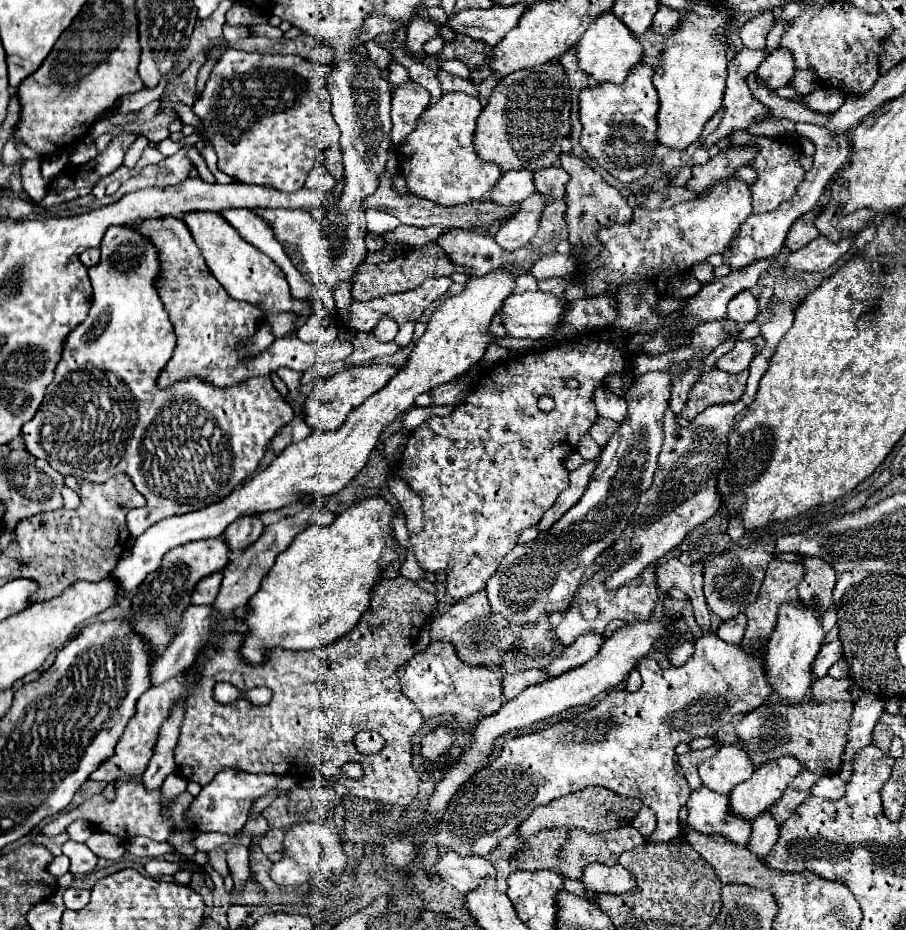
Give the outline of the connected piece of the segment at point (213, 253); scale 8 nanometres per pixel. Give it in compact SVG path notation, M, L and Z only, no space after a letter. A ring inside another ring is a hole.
M190 213L184 217L184 223L200 247L210 273L218 279L218 283L228 291L232 299L260 307L266 317L278 313L294 313L296 317L308 319L312 315L310 301L298 301L290 295L290 287L282 269L276 267L268 255L260 253L260 249L248 245L218 213Z

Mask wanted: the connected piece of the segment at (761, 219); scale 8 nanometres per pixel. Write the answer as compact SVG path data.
M796 123L796 133L798 135L804 135L804 137L810 137L812 143L816 145L814 165L812 165L810 171L804 173L804 181L800 183L800 187L796 189L796 195L790 201L784 201L784 205L780 205L772 213L750 215L744 221L744 225L740 225L740 235L736 233L736 237L730 243L730 249L726 251L726 263L730 265L730 271L740 271L740 269L748 267L754 261L768 259L779 254L784 245L790 225L800 216L808 213L808 211L812 211L820 203L820 197L824 195L828 183L832 181L832 175L836 173L836 169L840 169L844 165L844 161L848 161L850 145L846 141L846 135L832 137L832 135L828 135L826 129L814 127L810 123Z

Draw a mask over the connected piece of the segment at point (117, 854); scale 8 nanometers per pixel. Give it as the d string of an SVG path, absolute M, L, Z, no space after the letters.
M104 831L92 833L92 837L86 839L86 845L88 845L88 849L90 849L92 853L96 853L98 857L112 859L112 861L122 859L122 855L126 853L126 847L124 847L122 839L116 837L116 835L104 833Z

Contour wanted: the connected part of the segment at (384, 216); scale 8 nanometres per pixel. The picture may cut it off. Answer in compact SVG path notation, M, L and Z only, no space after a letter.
M368 209L366 211L366 221L368 221L368 231L376 233L376 235L392 231L392 229L396 229L400 225L396 221L396 217L376 209Z

